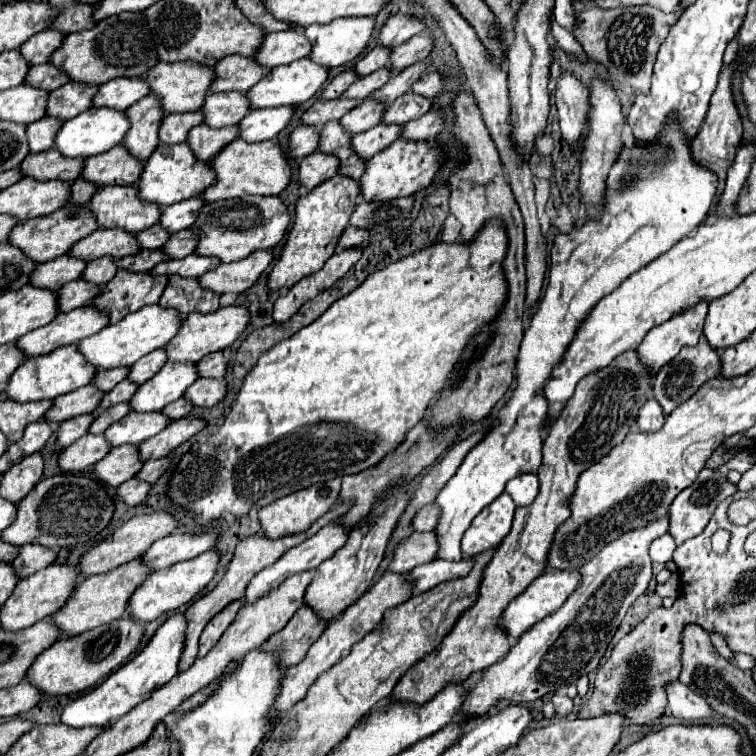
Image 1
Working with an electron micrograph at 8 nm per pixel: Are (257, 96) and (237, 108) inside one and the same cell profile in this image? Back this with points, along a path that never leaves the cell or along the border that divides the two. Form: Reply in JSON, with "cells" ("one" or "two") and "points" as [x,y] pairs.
{"cells":"two","points":[[245,93],[246,103],[251,108],[251,111]]}

